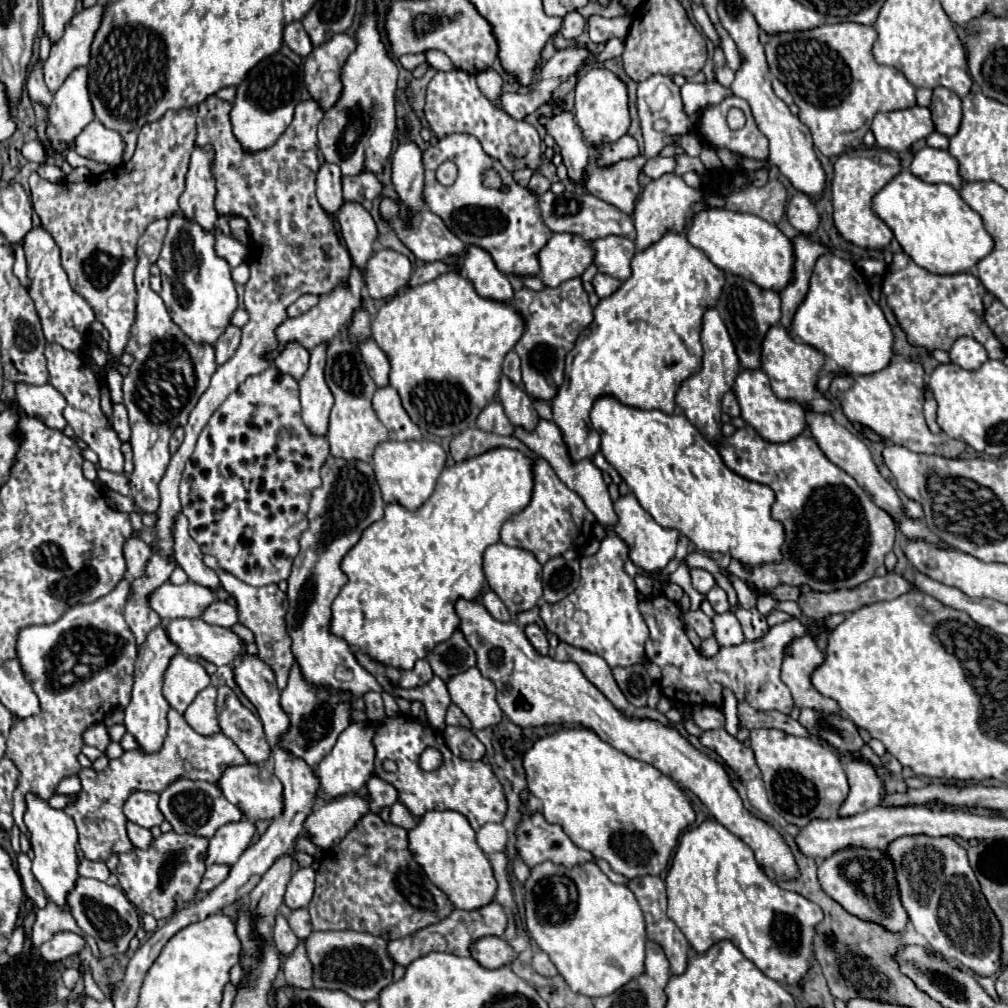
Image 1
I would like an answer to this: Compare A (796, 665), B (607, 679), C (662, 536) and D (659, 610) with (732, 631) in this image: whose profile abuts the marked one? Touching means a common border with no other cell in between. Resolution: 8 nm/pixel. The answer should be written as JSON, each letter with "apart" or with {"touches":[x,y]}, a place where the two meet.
{"A":"apart","B":"apart","C":"apart","D":{"touches":[733,645]}}

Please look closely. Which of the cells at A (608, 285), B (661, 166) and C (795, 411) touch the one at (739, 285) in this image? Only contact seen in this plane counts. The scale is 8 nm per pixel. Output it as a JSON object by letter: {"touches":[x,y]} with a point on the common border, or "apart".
{"A":"apart","B":"apart","C":{"touches":[750,368]}}

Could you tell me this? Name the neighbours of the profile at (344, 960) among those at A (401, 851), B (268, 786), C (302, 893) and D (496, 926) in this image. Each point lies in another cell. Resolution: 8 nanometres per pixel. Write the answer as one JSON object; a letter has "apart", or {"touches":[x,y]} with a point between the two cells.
{"A":{"touches":[355,930]},"B":"apart","C":"apart","D":{"touches":[389,955]}}

